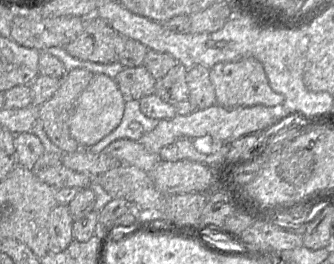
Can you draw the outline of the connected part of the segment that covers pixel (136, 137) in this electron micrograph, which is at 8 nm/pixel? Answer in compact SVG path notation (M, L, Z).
M126 98L124 114L120 124L98 143L85 149L88 149L91 153L99 154L109 144L118 139L139 141L144 134L152 131L159 121L142 113L139 100Z

